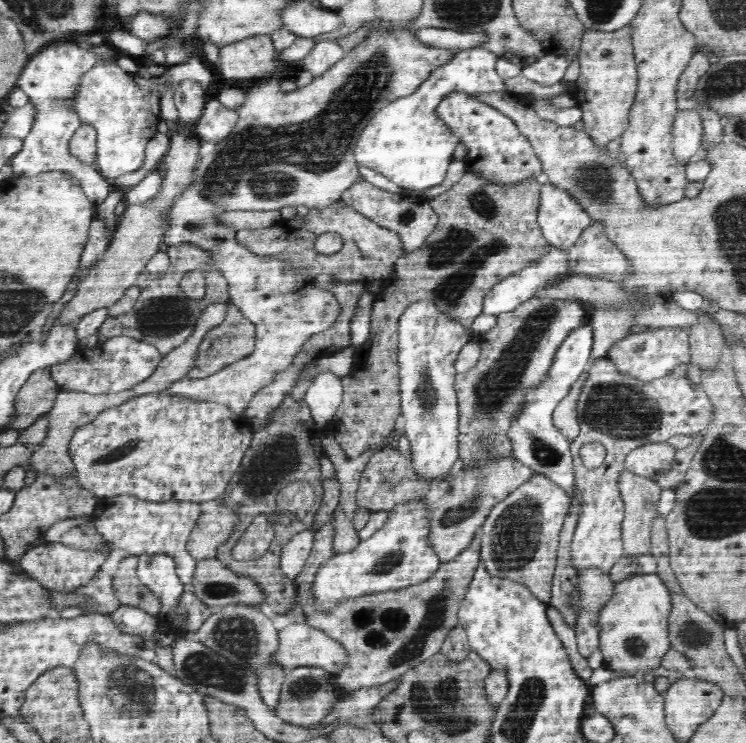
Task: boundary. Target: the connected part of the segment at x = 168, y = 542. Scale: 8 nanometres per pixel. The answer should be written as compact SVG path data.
M118 494L98 500L92 521L114 549L122 548L135 557L160 553L174 557L175 571L183 584L189 587L197 562L187 551L186 543L201 514L202 506L197 501L150 501L140 500L133 494Z

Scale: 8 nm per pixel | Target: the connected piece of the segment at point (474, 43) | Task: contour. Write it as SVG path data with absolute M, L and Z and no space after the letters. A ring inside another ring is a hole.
M421 28L416 30L417 40L434 48L467 49L480 47L490 36L484 32L458 32L446 28Z

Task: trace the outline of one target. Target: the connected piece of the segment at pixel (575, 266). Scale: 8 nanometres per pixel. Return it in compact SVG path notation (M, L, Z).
M593 222L566 251L569 270L573 274L598 276L618 282L622 276L626 276L626 272L630 272L630 262L624 260L620 248L606 238L605 231L606 226L602 222Z

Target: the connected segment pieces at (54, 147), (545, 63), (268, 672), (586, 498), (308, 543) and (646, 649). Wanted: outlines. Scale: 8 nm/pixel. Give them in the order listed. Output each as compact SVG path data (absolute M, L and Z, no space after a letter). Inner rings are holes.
M64 40L48 44L46 48L29 57L18 76L17 86L30 97L30 104L34 103L34 126L23 139L22 150L9 164L13 178L40 175L42 172L68 172L80 180L80 187L86 192L86 196L97 205L110 195L112 183L100 174L96 166L90 167L68 152L68 142L81 124L73 100L77 98L77 88L80 87L82 75L88 72L96 61L98 55Z
M545 54L534 64L522 67L522 74L524 78L538 82L542 86L552 86L563 80L569 63L569 60L563 56Z
M234 604L220 607L210 618L204 620L196 632L190 632L188 638L202 642L230 665L254 669L258 677L258 693L266 706L274 709L280 702L283 682L286 679L285 669L271 662L279 648L278 632L272 620L260 611L258 605Z
M607 358L596 359L593 363L589 362L584 371L587 374L586 380L577 402L579 434L569 445L573 456L575 488L578 488L582 497L581 512L578 515L577 527L571 544L571 561L578 572L598 569L608 573L624 553L621 524L625 515L625 504L621 499L617 482L625 469L626 456L629 452L644 445L667 442L671 437L677 435L694 436L703 431L713 419L713 403L701 385L698 389L690 385L686 374L669 373L656 380L638 380L633 376L626 376L618 372L616 364ZM589 443L600 443L606 449L602 466L589 469L583 465L579 452L582 446Z
M306 528L294 536L287 542L282 550L282 558L285 559L283 566L285 571L296 578L302 568L306 566L307 558L311 553L314 544L314 535L316 530Z
M640 573L617 581L612 596L597 616L604 666L628 677L642 677L660 667L662 658L672 649L668 630L671 607L670 593L657 573Z

